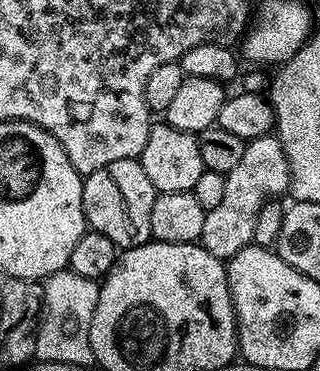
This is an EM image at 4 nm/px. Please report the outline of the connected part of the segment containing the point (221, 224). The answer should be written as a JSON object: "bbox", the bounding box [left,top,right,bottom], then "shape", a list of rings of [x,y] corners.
{"bbox":[199,134,288,261],"shape":[[[269,134],[259,136],[257,140],[249,140],[245,143],[242,162],[234,166],[224,177],[226,182],[226,195],[219,206],[207,209],[202,222],[202,234],[199,244],[214,258],[229,261],[238,250],[249,247],[253,243],[256,219],[259,211],[269,198],[276,198],[279,192],[287,193],[288,163],[282,150],[279,139]]]}

